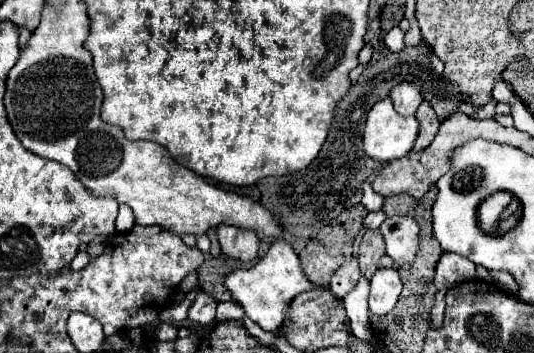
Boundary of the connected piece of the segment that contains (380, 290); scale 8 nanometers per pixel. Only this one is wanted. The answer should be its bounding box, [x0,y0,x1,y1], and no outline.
[369,269,403,315]

